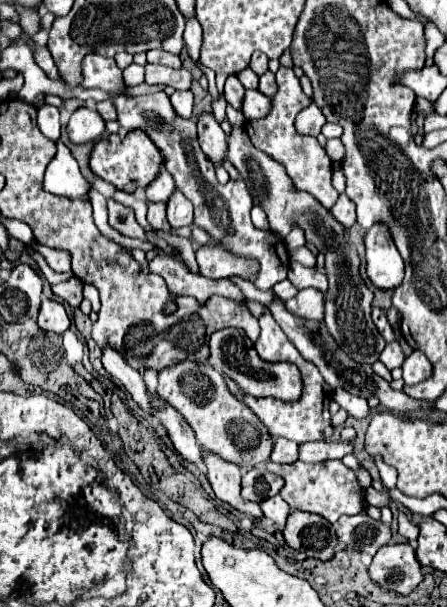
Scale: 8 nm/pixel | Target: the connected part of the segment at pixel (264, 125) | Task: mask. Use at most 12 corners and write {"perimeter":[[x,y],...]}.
{"perimeter":[[292,69],[276,71],[270,113],[248,121],[254,147],[286,167],[296,189],[326,209],[338,199],[332,161],[298,135],[312,103]]}

